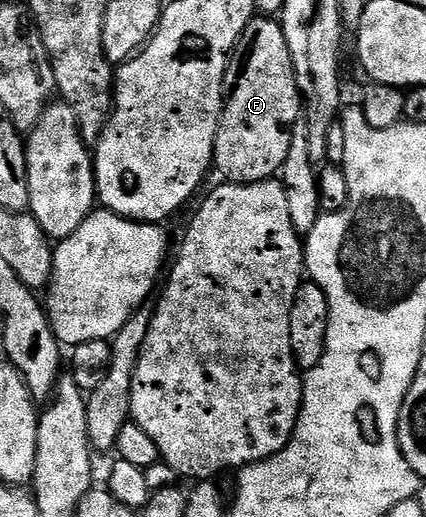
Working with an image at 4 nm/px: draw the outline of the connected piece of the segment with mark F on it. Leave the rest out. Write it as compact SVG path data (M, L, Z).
M255 17L250 20L230 55L225 90L222 121L218 124L214 142L213 166L223 175L223 180L232 183L259 183L275 178L282 170L284 157L288 157L292 134L290 126L297 119L299 122L304 115L302 94L298 92L296 73L292 65L292 53L288 53L288 41L284 41L282 25L277 18Z

